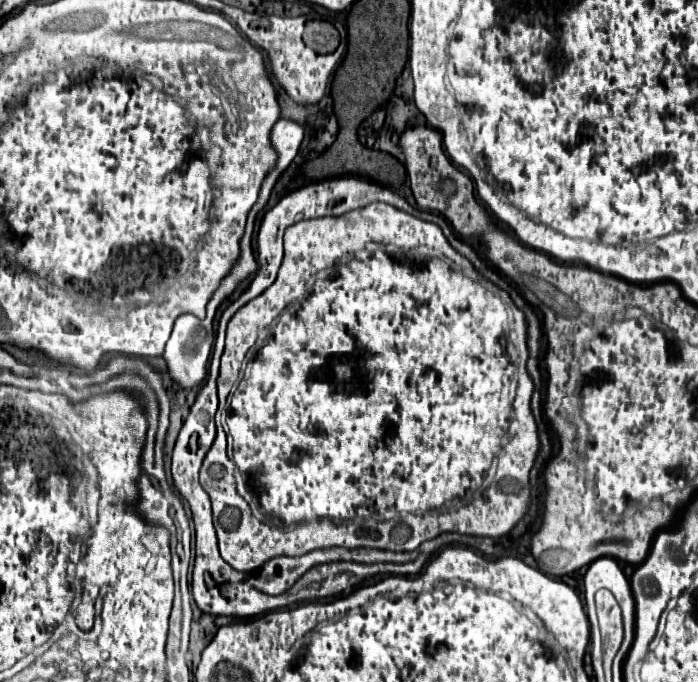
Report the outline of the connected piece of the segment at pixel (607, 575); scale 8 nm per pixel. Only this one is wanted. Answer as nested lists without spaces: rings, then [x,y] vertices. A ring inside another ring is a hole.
[[[600,558],[590,564],[586,576],[584,576],[584,604],[586,614],[594,612],[594,599],[596,605],[596,590],[606,588],[610,590],[620,604],[630,606],[630,614],[634,614],[634,598],[630,590],[630,582],[622,574],[618,562],[614,558]]]

